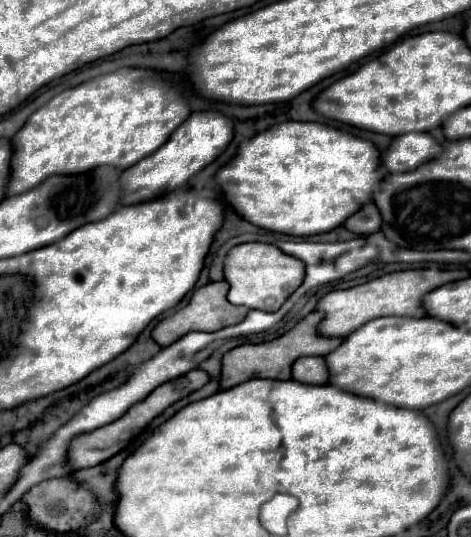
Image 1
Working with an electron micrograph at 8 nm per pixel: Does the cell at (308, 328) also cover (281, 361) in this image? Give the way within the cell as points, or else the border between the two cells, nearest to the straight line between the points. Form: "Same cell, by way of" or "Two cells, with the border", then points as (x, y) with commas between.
Same cell, by way of (293, 344)

